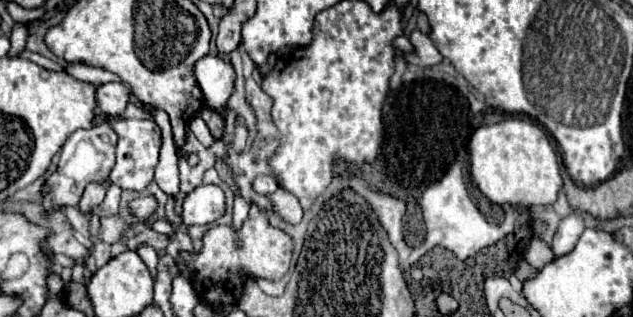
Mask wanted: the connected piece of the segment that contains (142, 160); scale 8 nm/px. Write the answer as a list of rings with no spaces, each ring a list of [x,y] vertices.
[[[110,119],[114,131],[118,133],[118,145],[116,145],[116,165],[110,173],[110,181],[122,189],[138,191],[142,193],[146,185],[154,179],[154,170],[158,165],[158,153],[162,147],[162,135],[160,127],[154,119]]]

